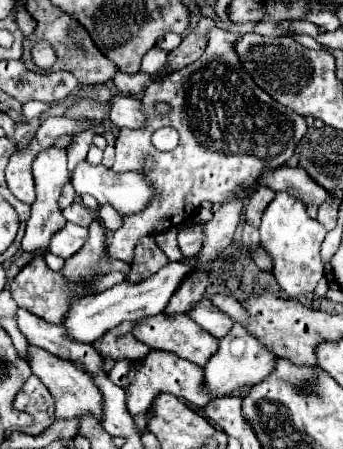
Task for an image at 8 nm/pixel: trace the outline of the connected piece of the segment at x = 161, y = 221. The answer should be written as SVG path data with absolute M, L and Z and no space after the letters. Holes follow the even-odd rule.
M212 29L208 33L208 47L198 61L170 73L164 83L152 83L152 87L144 91L142 111L146 127L120 129L112 171L140 173L142 155L152 155L156 165L146 173L146 179L156 195L142 211L122 217L122 227L114 231L112 243L108 245L110 257L130 263L140 237L168 231L192 219L202 201L226 203L226 199L234 197L238 191L250 189L264 171L282 167L304 137L304 117L276 103L242 69L240 59L236 59L232 51L232 43L238 37L240 33ZM156 101L170 103L172 113L156 117L152 111ZM160 127L178 129L180 143L174 151L158 151L152 145L152 133Z

